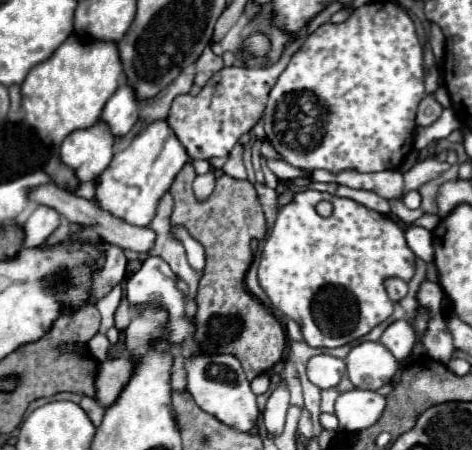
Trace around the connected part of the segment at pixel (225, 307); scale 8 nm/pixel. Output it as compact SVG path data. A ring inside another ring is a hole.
M187 163L171 185L171 195L175 199L171 229L179 225L185 227L189 235L205 247L207 265L203 269L199 293L195 297L197 341L209 353L233 353L241 361L247 379L253 381L257 375L281 361L287 347L287 337L281 323L245 287L245 275L253 259L251 239L267 233L265 215L255 187L249 181L237 181L229 175L221 175L211 197L199 201L191 189L193 179L195 169L191 163Z

